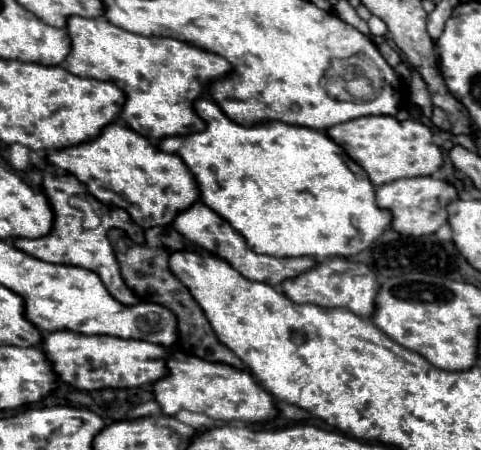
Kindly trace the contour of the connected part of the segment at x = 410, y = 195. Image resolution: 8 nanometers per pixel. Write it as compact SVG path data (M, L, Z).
M403 178L375 188L377 206L389 210L393 214L393 230L403 236L427 236L433 234L439 226L447 224L447 210L445 206L457 198L457 190L437 178Z

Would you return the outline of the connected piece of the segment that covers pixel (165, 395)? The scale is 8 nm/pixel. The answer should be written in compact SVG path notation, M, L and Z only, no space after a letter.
M177 350L167 356L167 370L167 376L153 382L153 392L157 394L163 414L173 416L179 410L191 410L221 422L265 422L277 414L273 396L265 392L249 372L225 364L205 362L197 356L187 356Z

